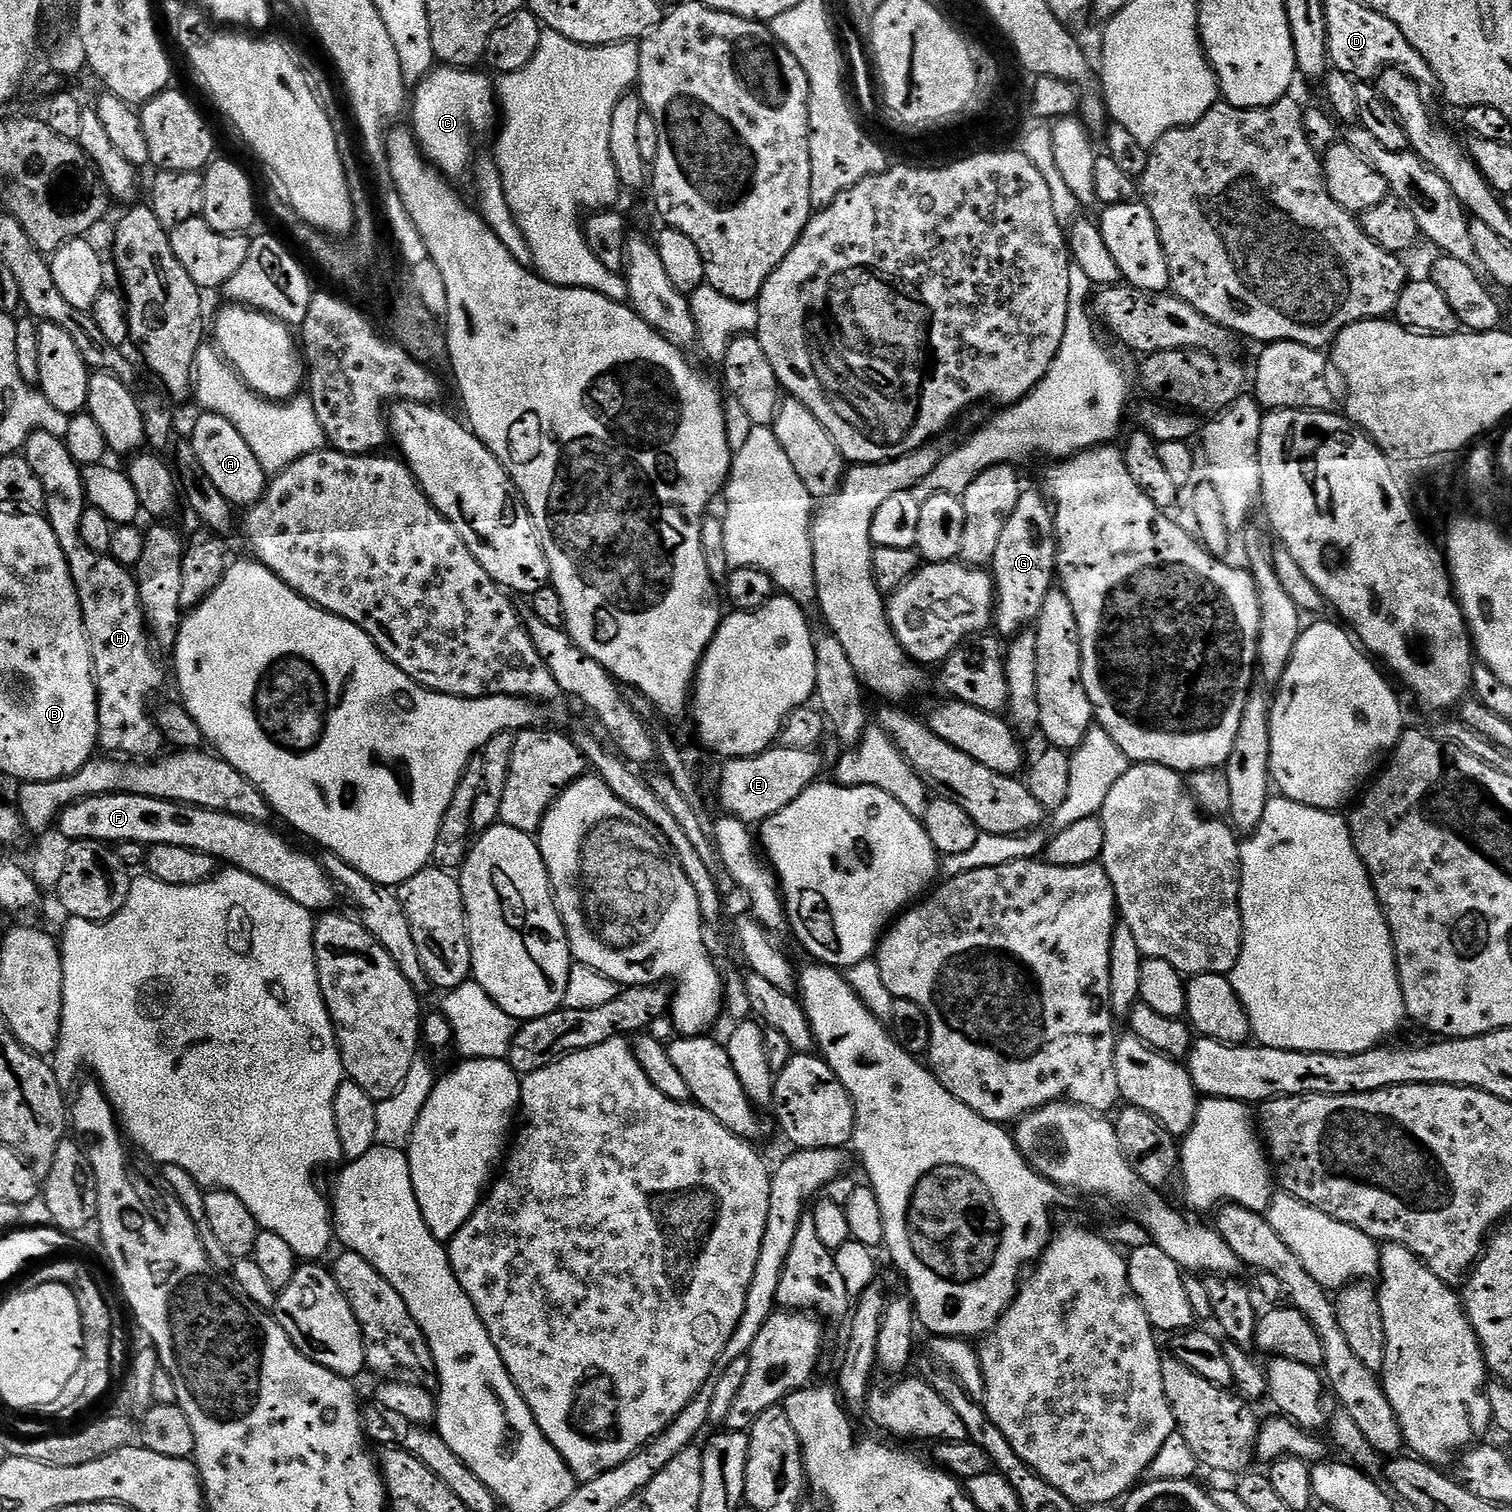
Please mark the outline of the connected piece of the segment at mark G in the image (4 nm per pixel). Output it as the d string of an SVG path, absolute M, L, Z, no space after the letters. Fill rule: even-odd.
M1021 491L1018 506L1014 506L1014 514L1010 514L998 537L990 575L996 586L995 631L1001 637L1015 638L1029 626L1035 625L1042 610L1042 602L1046 602L1046 594L1053 591L1052 580L1057 579L1056 514L1043 491Z

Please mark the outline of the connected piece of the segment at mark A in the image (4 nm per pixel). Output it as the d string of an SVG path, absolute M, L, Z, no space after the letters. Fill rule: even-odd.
M201 411L199 415L192 424L190 443L198 462L202 462L206 478L210 478L214 486L218 486L222 498L226 498L233 506L257 504L268 489L269 473L264 472L262 466L258 466L258 458L254 458L250 446L246 446L242 434L238 434L238 430L234 430L234 426L226 422L226 418L205 411Z

